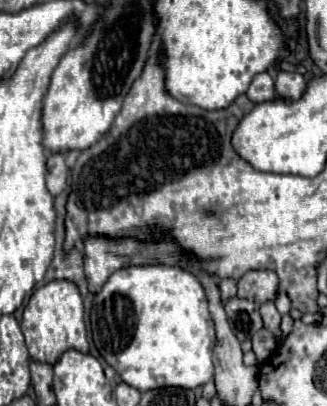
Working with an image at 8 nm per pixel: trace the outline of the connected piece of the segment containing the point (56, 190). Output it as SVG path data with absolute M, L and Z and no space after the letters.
M50 154L46 162L48 174L46 174L46 188L52 196L58 196L66 186L68 166L64 162L64 154Z

